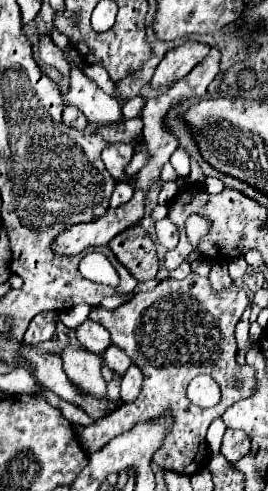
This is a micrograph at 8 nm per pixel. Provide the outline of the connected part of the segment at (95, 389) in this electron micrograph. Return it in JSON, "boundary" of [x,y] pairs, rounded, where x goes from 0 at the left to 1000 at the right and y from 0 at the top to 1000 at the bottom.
{"boundary":[[[254,703],[231,711],[231,735],[246,764],[284,780],[284,788],[351,809],[396,809],[396,776],[373,760],[373,723],[351,723],[306,707]]]}

